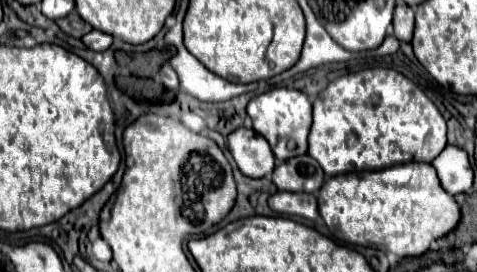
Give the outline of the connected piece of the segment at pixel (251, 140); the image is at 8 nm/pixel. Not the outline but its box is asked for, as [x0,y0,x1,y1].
[229,127,275,177]

